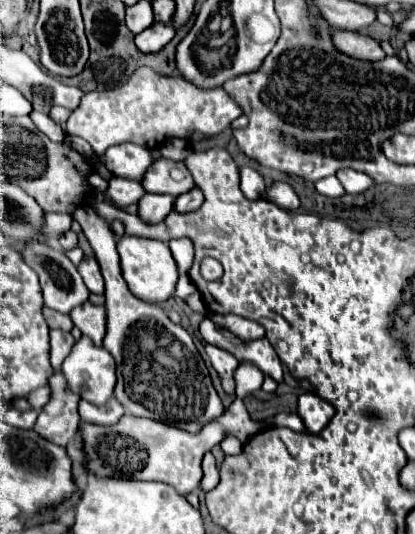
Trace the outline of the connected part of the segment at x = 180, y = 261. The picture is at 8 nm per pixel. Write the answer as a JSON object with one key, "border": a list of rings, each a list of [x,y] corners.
{"border":[[[185,237],[169,241],[169,249],[173,253],[173,259],[177,263],[179,273],[185,275],[191,269],[191,263],[193,263],[193,245],[191,245],[191,241],[187,241]]]}

